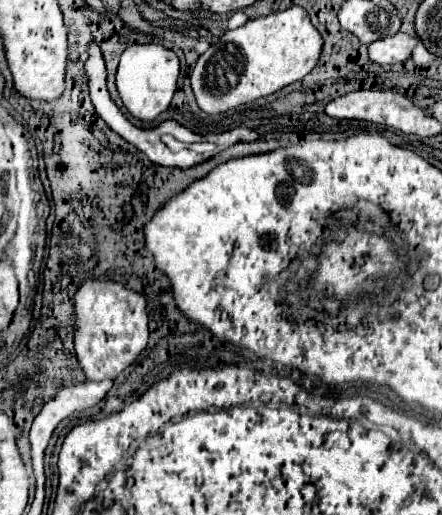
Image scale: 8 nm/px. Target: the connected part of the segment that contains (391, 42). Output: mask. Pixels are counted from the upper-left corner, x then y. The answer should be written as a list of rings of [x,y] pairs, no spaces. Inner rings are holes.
[[[397,32],[395,36],[387,36],[369,44],[369,60],[375,64],[399,64],[411,58],[413,48],[417,46],[417,38]]]

